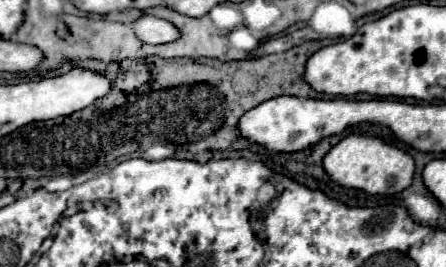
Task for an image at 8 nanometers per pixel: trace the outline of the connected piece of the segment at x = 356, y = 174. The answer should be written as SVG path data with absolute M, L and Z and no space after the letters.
M353 132L353 134L347 134L339 144L335 144L327 152L327 156L323 158L323 168L341 186L357 188L357 190L363 190L369 194L393 196L411 184L413 172L415 172L415 162L411 158L411 154L407 154L405 150L401 150L393 144L383 142L381 138L377 138L373 134Z

